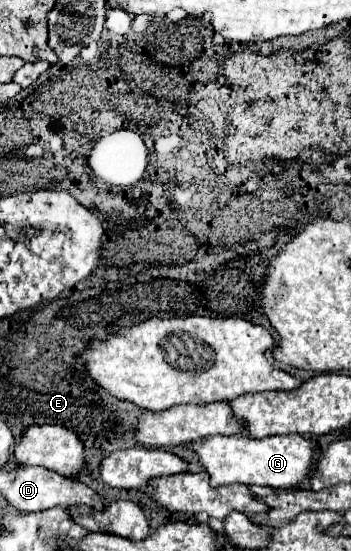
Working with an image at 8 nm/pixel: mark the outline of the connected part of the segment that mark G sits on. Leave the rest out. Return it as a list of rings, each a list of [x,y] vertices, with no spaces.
[[[246,434],[238,436],[208,436],[188,444],[198,454],[198,462],[210,474],[212,486],[234,484],[236,480],[264,480],[264,482],[240,482],[258,484],[270,488],[294,488],[300,480],[306,480],[312,472],[312,442],[304,436],[268,436],[262,440]]]

